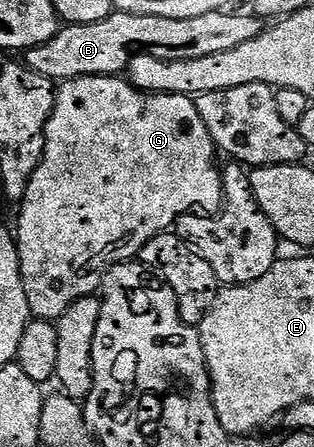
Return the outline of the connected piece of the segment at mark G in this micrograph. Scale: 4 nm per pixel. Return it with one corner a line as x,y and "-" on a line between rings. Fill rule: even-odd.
82,76
62,81
55,94
55,105
51,111
51,117
45,126
43,157
33,178
29,178
29,186
18,205
20,208
17,243
21,262
21,282
25,286
25,298
29,298
29,310
32,317
37,320
58,321
59,316
65,314
65,310
73,302
100,291
101,269
104,266
134,261
139,251
153,237
168,231
181,216
194,213
196,210
203,214
218,213
225,201
223,174
220,165
218,163
215,165
215,156
217,157
217,149
213,138
205,122
201,122
201,114
197,114
197,106
190,96
141,92
134,84
119,76

